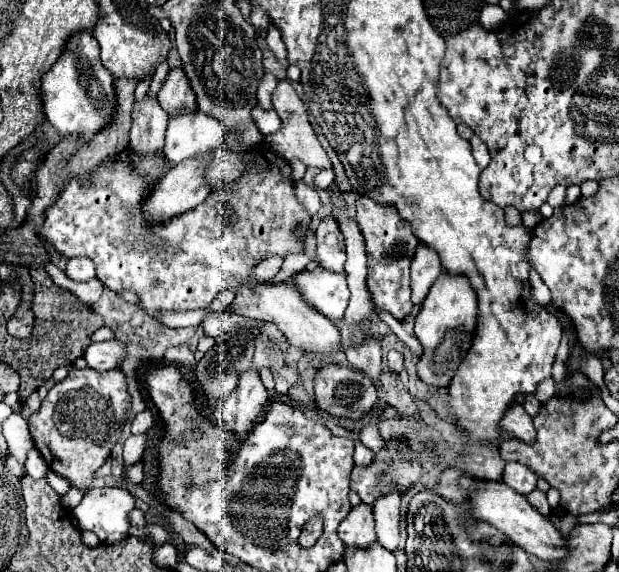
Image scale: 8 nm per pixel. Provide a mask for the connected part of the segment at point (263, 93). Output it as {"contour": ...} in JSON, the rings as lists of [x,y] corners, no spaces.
{"contour":[[[264,74],[260,86],[258,86],[258,102],[262,104],[264,110],[272,108],[272,94],[278,86],[278,78],[274,74]]]}

